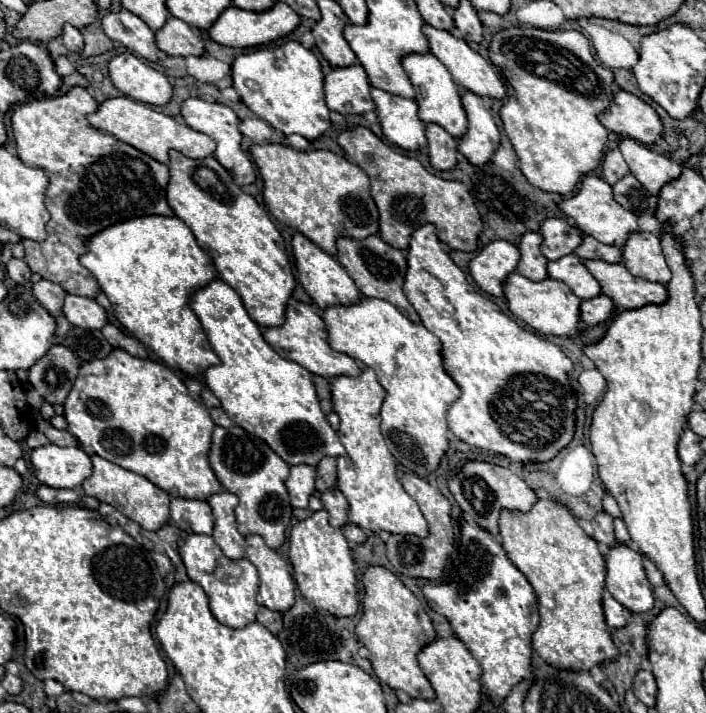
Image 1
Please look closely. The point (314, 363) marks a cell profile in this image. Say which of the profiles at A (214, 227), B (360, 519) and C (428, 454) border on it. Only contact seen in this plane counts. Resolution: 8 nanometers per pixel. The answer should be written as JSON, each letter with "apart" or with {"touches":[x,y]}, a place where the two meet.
{"A":{"touches":[284,317]},"B":{"touches":[348,375]},"C":{"touches":[336,349]}}

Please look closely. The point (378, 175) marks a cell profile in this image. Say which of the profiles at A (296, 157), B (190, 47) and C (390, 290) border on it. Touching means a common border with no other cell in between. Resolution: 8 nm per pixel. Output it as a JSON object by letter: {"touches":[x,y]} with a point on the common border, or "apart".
{"A":{"touches":[370,188]},"B":"apart","C":{"touches":[391,245]}}

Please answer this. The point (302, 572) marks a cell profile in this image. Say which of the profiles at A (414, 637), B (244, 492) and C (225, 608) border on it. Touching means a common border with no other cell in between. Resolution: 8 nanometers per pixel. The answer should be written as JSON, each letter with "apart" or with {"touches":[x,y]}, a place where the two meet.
{"A":{"touches":[360,602]},"B":{"touches":[289,529]},"C":"apart"}

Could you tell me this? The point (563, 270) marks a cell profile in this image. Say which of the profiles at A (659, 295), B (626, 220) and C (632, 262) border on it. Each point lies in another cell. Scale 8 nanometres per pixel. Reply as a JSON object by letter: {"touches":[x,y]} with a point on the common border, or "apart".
{"A":{"touches":[593,276]},"B":"apart","C":"apart"}

